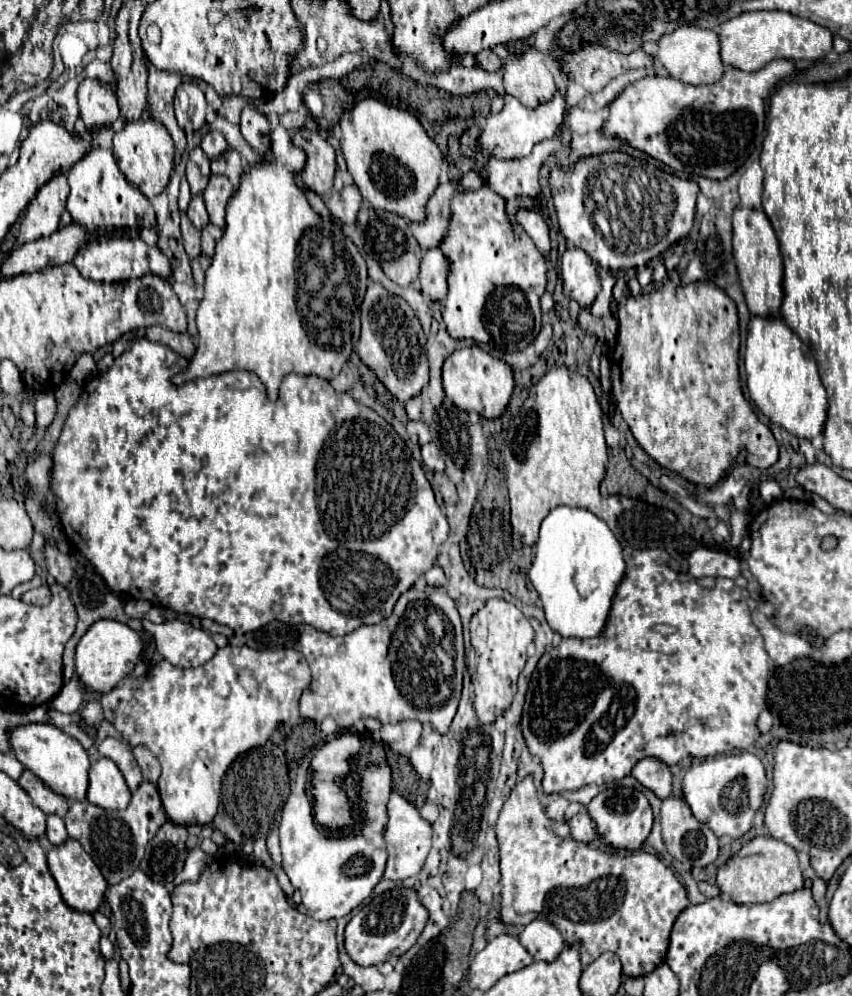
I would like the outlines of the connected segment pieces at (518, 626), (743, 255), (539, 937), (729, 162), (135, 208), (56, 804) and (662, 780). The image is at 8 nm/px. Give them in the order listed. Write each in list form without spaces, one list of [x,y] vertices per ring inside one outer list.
[[[489,599],[471,619],[471,645],[477,653],[477,667],[471,675],[475,687],[473,707],[481,723],[495,723],[509,709],[517,693],[517,677],[527,661],[527,647],[533,641],[533,627],[525,615],[505,599]]]
[[[737,209],[733,215],[733,255],[751,315],[781,315],[783,261],[775,231],[763,211]]]
[[[533,919],[529,925],[525,925],[519,941],[533,955],[533,959],[545,961],[553,961],[565,947],[565,941],[557,927],[545,919]]]
[[[775,59],[763,69],[753,73],[727,67],[725,75],[713,85],[685,85],[671,77],[659,77],[659,75],[643,77],[641,81],[629,85],[611,103],[611,113],[603,123],[603,131],[605,135],[617,135],[625,139],[635,149],[641,149],[653,159],[669,165],[679,175],[727,179],[749,159],[755,147],[755,139],[765,131],[765,97],[779,79],[791,73],[795,73],[793,61]]]
[[[93,147],[81,161],[77,161],[69,169],[69,187],[71,193],[67,197],[67,211],[71,213],[75,223],[81,223],[81,227],[101,227],[105,235],[111,235],[113,231],[133,231],[133,229],[157,229],[155,211],[149,203],[149,199],[133,187],[125,175],[119,171],[117,161],[111,153],[111,149]]]
[[[29,769],[23,771],[23,775],[21,775],[21,779],[19,779],[17,783],[31,795],[33,803],[35,803],[39,809],[43,809],[47,815],[51,815],[51,813],[55,813],[55,815],[59,815],[59,817],[65,817],[65,815],[67,815],[67,811],[69,811],[69,801],[67,801],[67,797],[51,791],[37,775],[31,773]]]
[[[653,757],[641,759],[633,767],[633,777],[647,789],[651,789],[659,799],[667,799],[671,795],[671,771],[669,767]]]

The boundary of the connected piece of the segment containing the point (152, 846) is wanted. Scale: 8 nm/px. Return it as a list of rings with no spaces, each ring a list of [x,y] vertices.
[[[167,821],[149,841],[139,869],[145,871],[145,875],[149,875],[153,881],[163,883],[171,889],[173,879],[177,873],[181,873],[189,853],[185,841],[187,829],[183,825]]]

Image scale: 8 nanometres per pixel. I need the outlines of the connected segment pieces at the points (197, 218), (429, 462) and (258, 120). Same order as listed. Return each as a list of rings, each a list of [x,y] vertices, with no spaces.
[[[193,195],[193,197],[191,197],[187,215],[189,215],[191,223],[193,223],[197,229],[203,229],[203,227],[209,223],[209,217],[207,217],[207,211],[205,211],[203,197],[201,197],[201,195]]]
[[[435,443],[423,445],[421,447],[421,455],[423,455],[423,463],[427,465],[427,469],[431,469],[431,471],[445,471],[445,463],[443,463]]]
[[[251,105],[243,107],[239,127],[241,127],[243,139],[245,139],[259,155],[265,155],[265,153],[269,151],[269,143],[267,143],[267,135],[269,135],[269,129],[271,129],[271,127],[269,127],[269,121],[267,121],[259,111],[255,111]]]

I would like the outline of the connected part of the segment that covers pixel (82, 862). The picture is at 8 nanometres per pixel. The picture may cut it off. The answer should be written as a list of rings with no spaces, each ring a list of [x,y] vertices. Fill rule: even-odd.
[[[67,839],[65,843],[53,847],[47,853],[47,863],[49,863],[49,871],[51,871],[53,879],[59,885],[59,891],[61,891],[65,903],[71,909],[85,911],[85,913],[97,911],[97,907],[103,901],[103,895],[105,895],[105,889],[107,889],[107,881],[101,875],[99,867],[93,863],[91,855],[81,847],[81,843],[77,843],[77,839]]]

